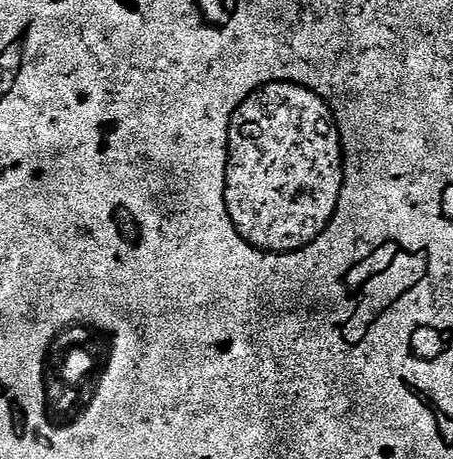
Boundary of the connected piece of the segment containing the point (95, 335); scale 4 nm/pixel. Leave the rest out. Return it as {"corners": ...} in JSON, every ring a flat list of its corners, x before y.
{"corners":[[76,321,63,323,55,336,47,339,47,348,43,351,43,403,49,408,43,419,47,419,47,427,71,431,71,427,79,427,79,423,87,419,87,407,95,407,101,369,110,365,115,356,110,337,103,327,95,327,95,323]]}

